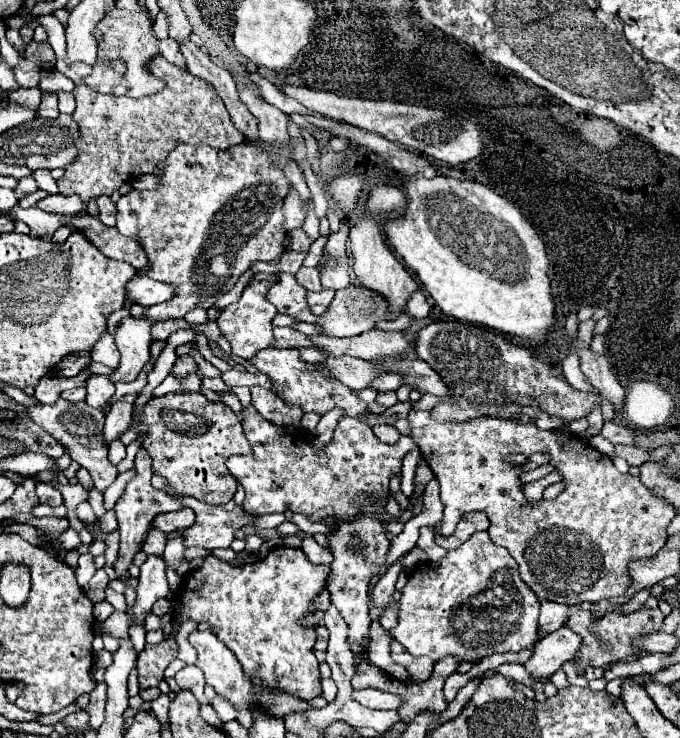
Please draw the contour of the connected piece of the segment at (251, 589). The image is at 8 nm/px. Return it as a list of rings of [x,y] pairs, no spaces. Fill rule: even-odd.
[[[274,547],[264,559],[256,559],[254,563],[240,565],[240,567],[228,565],[216,557],[206,557],[202,567],[188,571],[182,577],[180,589],[174,593],[174,601],[180,605],[178,611],[174,613],[174,631],[158,645],[146,643],[146,647],[138,655],[136,669],[138,669],[140,689],[158,687],[158,683],[162,681],[164,669],[168,667],[168,663],[172,659],[176,659],[178,627],[182,621],[190,619],[196,623],[208,623],[210,629],[214,631],[214,635],[220,641],[226,641],[228,649],[238,657],[244,671],[254,681],[254,687],[258,687],[258,691],[264,687],[272,687],[278,691],[294,693],[296,697],[306,699],[306,701],[320,697],[322,695],[320,671],[318,671],[318,661],[312,653],[312,647],[316,643],[316,627],[314,625],[306,627],[300,623],[300,619],[316,613],[314,599],[326,587],[326,575],[328,573],[330,573],[330,569],[326,565],[310,563],[306,559],[306,555],[302,553],[302,549],[292,549],[292,547]]]

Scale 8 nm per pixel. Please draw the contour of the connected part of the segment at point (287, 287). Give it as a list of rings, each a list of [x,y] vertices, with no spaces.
[[[278,273],[279,282],[272,286],[268,292],[268,300],[280,313],[292,315],[306,323],[316,323],[320,317],[316,317],[310,311],[310,305],[306,303],[306,289],[300,287],[294,279],[294,275]]]

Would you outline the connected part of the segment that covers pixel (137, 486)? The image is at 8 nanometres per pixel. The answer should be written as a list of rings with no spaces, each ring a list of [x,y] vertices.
[[[140,447],[140,451],[136,453],[136,461],[134,461],[134,467],[138,471],[136,479],[130,481],[126,485],[126,491],[124,495],[118,499],[114,511],[116,511],[116,517],[118,517],[118,531],[120,531],[120,553],[118,553],[118,559],[114,563],[114,571],[118,575],[118,579],[122,581],[124,577],[128,577],[128,569],[132,565],[132,559],[134,555],[142,549],[142,539],[148,531],[148,525],[150,521],[158,515],[158,513],[168,513],[168,511],[178,511],[182,505],[178,505],[176,501],[172,501],[166,493],[162,491],[156,491],[152,485],[150,485],[150,477],[152,477],[152,461],[146,453],[146,449]]]

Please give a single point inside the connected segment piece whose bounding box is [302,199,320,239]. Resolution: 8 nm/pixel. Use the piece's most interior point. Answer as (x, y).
(311, 226)

